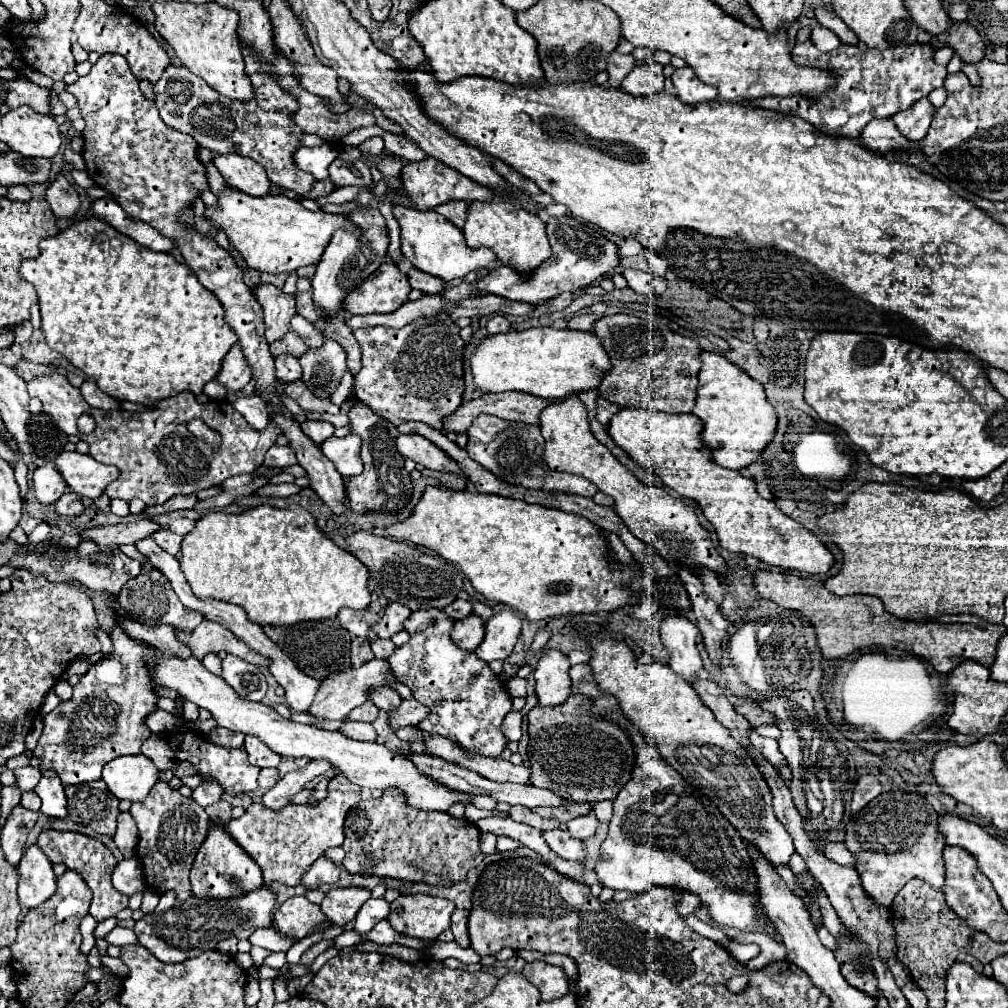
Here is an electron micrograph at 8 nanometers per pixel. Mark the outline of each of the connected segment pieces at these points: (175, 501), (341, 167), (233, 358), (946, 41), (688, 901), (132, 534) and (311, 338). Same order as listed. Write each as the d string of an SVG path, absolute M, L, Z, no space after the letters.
M173 495L163 505L147 507L143 511L143 515L159 515L159 513L169 513L169 511L177 511L177 509L191 509L193 505L195 505L195 495Z
M339 157L329 165L329 175L333 185L345 187L345 185L369 185L371 183L371 173L367 173L367 179L357 177Z
M233 345L231 351L225 355L217 381L235 393L241 391L251 381L251 369L249 369L239 345Z
M951 23L947 33L933 39L937 47L951 47L967 63L977 63L985 57L985 43L979 31L969 23Z
M687 891L677 895L677 911L679 911L681 915L693 913L693 911L695 911L699 905L701 905L701 903L699 903L697 895L691 895L691 893L687 893Z
M139 517L131 523L119 523L113 527L93 527L89 531L83 531L81 537L95 539L95 543L101 543L101 545L123 545L123 543L133 545L135 541L145 539L147 535L153 535L157 529L163 529L163 525L159 525L153 519Z
M293 315L293 319L291 319L291 329L303 339L303 343L305 343L307 347L317 347L317 345L323 343L323 341L319 339L319 337L321 337L321 335L319 335L319 329L315 329L313 323L307 321L307 319L301 317L301 315Z

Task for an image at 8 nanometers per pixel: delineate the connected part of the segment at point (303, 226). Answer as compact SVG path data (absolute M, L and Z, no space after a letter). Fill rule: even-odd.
M237 189L219 195L217 207L207 207L205 213L217 227L223 227L229 243L243 253L249 267L267 273L291 273L305 265L319 263L331 235L335 231L359 231L347 215L325 211L307 211L299 201L283 195L251 197Z

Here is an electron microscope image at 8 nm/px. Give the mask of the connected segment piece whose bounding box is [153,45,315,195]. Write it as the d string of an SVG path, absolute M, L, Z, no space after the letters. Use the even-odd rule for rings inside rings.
M243 45L243 57L247 63L247 75L253 81L253 91L255 91L253 101L243 103L219 95L213 87L203 83L203 79L187 71L187 67L169 65L167 71L163 71L159 81L153 85L157 109L167 125L191 135L201 147L211 149L215 153L237 153L243 157L251 157L265 167L271 183L291 189L297 195L305 195L313 187L315 177L307 175L301 169L291 169L293 167L291 155L299 145L297 139L301 137L301 131L295 123L291 123L287 103L297 103L297 101L287 91L281 89L279 81L271 77L269 69L263 67L259 59L255 59L255 55L251 55L251 51L245 45Z

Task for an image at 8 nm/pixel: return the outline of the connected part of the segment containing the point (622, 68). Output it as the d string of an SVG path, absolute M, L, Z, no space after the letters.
M613 51L607 59L607 71L609 71L609 85L619 87L623 77L637 65L637 59L633 55L621 55Z

